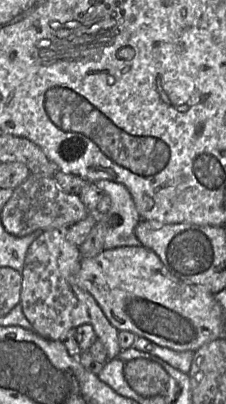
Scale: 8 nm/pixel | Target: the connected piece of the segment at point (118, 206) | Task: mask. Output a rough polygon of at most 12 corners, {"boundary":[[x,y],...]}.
{"boundary":[[95,185],[111,200],[101,219],[103,248],[140,246],[135,227],[141,217],[124,185]]}

